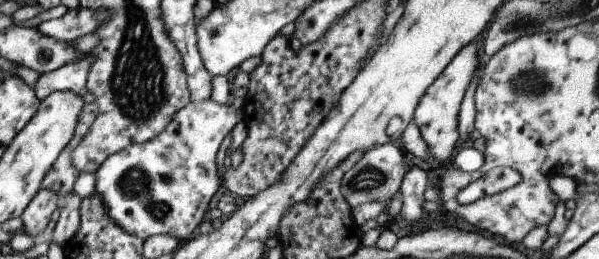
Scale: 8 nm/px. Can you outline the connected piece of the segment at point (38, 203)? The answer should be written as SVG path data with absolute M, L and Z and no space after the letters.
M40 190L20 216L24 233L31 237L41 235L47 229L51 215L57 209L58 195L50 190Z

